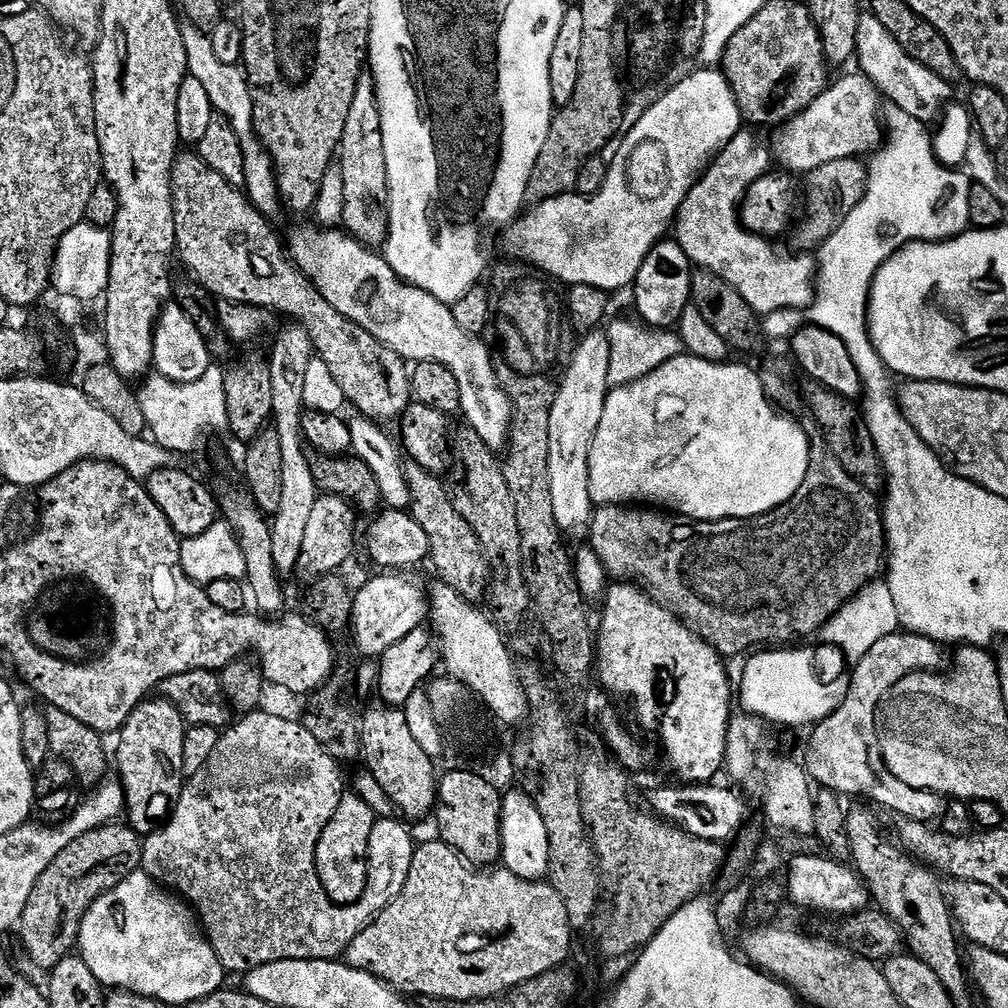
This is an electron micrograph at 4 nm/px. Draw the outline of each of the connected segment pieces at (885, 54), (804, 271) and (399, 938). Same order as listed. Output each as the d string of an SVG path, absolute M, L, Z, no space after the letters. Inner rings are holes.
M871 12L861 15L855 42L859 69L875 83L879 93L887 101L892 100L902 110L904 116L930 124L944 112L953 99L953 85L939 78L932 70L927 70L920 62L914 61L914 58L910 58L902 50L901 44Z
M741 130L730 138L727 146L707 165L708 173L704 177L701 175L686 194L676 215L674 236L693 265L721 276L746 298L757 317L768 318L771 312L784 312L787 308L807 309L814 300L814 292L808 288L808 264L800 264L800 254L783 254L779 259L776 256L744 256L744 236L740 236L744 227L739 213L732 216L732 208L740 211L747 190L736 190L732 180L738 174L742 176L744 170L755 179L760 177L756 168L750 168L750 162L748 168L744 166L744 160L757 148L748 130Z
M433 838L429 844L422 845L421 843L415 849L413 864L410 866L404 892L387 909L379 913L359 935L353 937L346 950L346 963L360 971L368 971L404 994L413 992L416 996L422 996L421 998L457 1002L490 999L488 992L496 993L496 988L500 988L500 956L504 956L504 952L508 952L508 944L516 944L516 936L508 936L508 924L516 924L516 916L524 916L524 908L528 908L528 912L532 912L532 904L528 904L528 900L532 900L532 888L524 888L524 880L518 879L510 871L492 871L496 870L481 870L479 867L469 864L459 852L455 852L449 844L445 844L439 838Z

